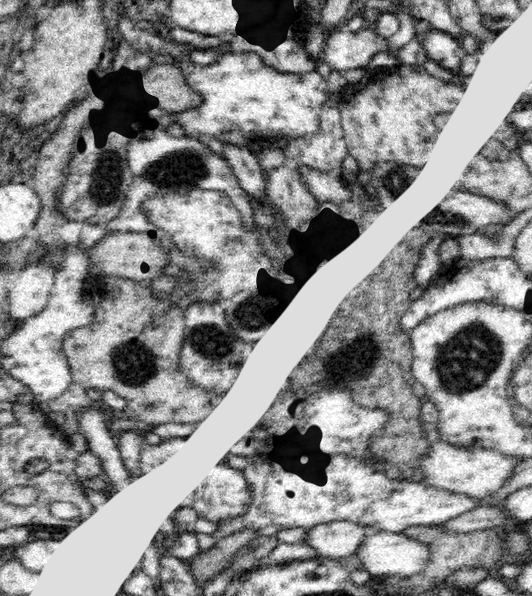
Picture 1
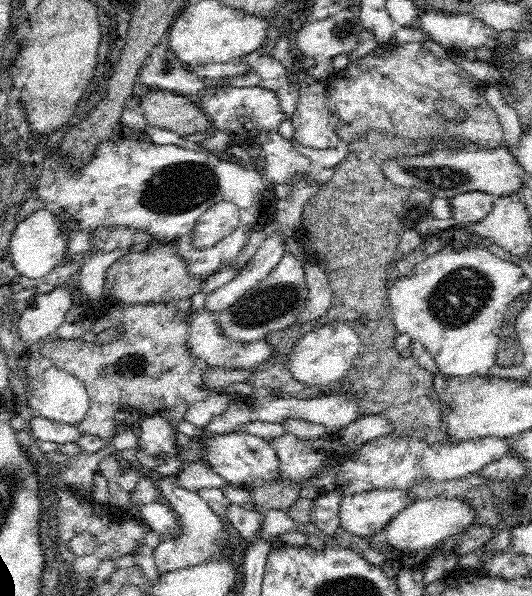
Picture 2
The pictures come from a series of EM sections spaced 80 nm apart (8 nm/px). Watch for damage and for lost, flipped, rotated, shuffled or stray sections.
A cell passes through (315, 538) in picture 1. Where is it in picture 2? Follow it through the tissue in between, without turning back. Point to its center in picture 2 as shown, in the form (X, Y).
(365, 514)

